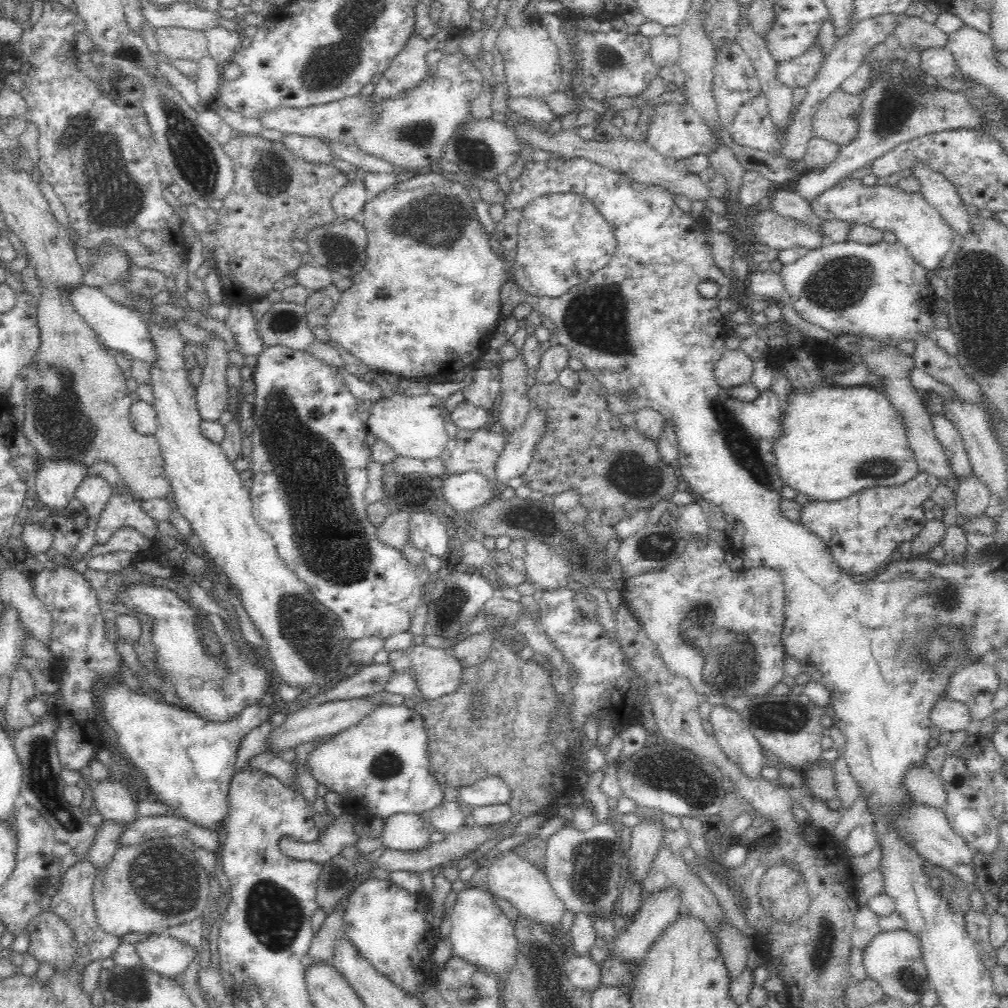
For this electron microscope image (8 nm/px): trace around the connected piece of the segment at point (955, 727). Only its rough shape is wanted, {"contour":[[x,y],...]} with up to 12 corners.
{"contour":[[942,696],[929,721],[942,732],[965,731],[972,720],[966,703]]}

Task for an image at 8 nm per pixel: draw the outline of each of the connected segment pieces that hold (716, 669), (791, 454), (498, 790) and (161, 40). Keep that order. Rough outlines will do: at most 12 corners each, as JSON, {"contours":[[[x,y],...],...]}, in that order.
{"contours":[[[706,536],[625,579],[665,669],[702,697],[766,696],[785,585]],[[879,388],[793,389],[784,485],[832,502],[919,469]],[[499,777],[459,790],[458,802],[472,808],[508,803],[513,796]],[[158,28],[162,57],[198,62],[208,54],[203,31]]]}

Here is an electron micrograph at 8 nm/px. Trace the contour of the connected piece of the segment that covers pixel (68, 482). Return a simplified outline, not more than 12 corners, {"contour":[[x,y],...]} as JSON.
{"contour":[[43,460],[36,496],[48,510],[75,497],[89,466]]}

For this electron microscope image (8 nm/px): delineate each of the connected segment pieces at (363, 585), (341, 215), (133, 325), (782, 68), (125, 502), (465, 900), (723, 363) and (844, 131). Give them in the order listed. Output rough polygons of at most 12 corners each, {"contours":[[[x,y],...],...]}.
{"contours":[[[264,347],[253,515],[343,639],[427,587],[377,539],[339,368]],[[360,177],[347,180],[333,196],[338,219],[361,216],[370,198]],[[100,288],[71,295],[109,351],[154,360],[146,323]],[[816,35],[794,58],[777,63],[790,88],[806,87],[825,59]],[[123,485],[97,516],[96,544],[120,528],[154,542],[158,522],[144,499]],[[466,885],[451,912],[452,954],[500,977],[514,926],[486,887]],[[742,349],[728,350],[713,376],[724,390],[752,377],[753,361]],[[840,87],[815,111],[813,135],[840,146],[860,130],[860,95]]]}

